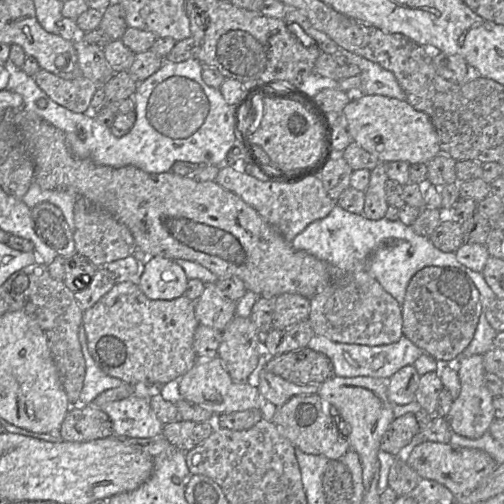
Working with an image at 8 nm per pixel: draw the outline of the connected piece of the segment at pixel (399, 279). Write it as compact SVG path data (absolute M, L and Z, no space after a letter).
M338 205L324 218L310 223L292 241L295 249L303 250L320 260L328 263L341 274L366 271L383 289L402 305L407 287L418 272L415 251L405 251L406 241L411 239L415 232L399 219L396 221L382 218L371 220L363 214L351 213Z

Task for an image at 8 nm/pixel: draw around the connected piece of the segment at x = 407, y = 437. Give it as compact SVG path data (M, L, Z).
M405 414L393 420L383 435L380 451L387 452L395 457L403 457L413 438L420 432L414 414Z

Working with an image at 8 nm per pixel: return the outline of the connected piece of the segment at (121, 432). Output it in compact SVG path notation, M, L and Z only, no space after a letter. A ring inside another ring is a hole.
M131 396L100 407L112 423L113 435L119 438L153 438L162 436L163 424L150 407L149 399Z

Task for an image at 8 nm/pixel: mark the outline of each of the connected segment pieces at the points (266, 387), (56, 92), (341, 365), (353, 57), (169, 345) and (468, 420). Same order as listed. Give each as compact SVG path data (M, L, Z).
M264 367L257 370L253 383L263 399L276 407L284 405L296 396L316 395L319 390L319 385L294 384L269 372Z
M40 70L33 78L53 101L76 113L91 112L93 95L105 83L92 81L84 76L63 79L45 70Z
M314 336L308 343L308 349L314 350L315 352L319 352L324 354L329 358L333 365L334 375L336 377L344 377L344 378L353 378L353 377L371 377L371 378L381 378L384 380L388 380L391 376L393 376L396 372L406 366L411 366L416 369L417 373L422 376L427 373L438 371L439 363L433 357L424 353L420 348L414 345L409 339L402 336L397 342L392 344L385 344L380 346L368 346L368 345L358 345L358 344L344 344L333 342L323 336Z
M341 47L333 55L343 56L360 69L361 84L359 94L383 95L399 100L406 99L404 90L391 71Z
M133 281L117 282L94 306L84 311L82 320L88 349L97 365L109 376L129 385L178 381L199 361L193 348L194 333L199 325L194 301L184 295L172 300L152 300Z
M475 354L470 357L465 357L460 361L459 379L461 385L461 393L454 400L452 407L445 417L446 421L452 428L454 433L460 436L477 439L489 432L491 423L495 420L493 399L485 384L486 370L483 364L483 355Z

